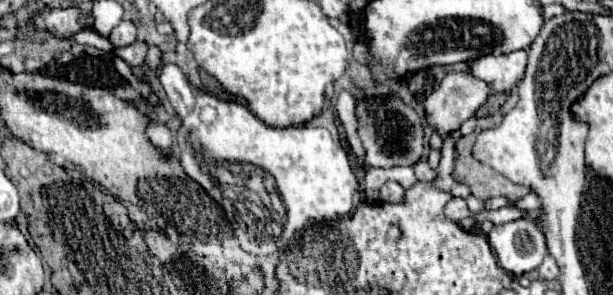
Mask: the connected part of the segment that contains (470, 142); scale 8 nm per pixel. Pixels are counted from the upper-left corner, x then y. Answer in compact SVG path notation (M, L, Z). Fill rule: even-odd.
M464 136L458 144L458 160L454 166L454 176L458 182L466 184L472 192L474 198L478 200L488 200L492 196L506 196L510 200L526 196L530 190L524 186L518 186L514 182L508 182L502 174L494 172L490 166L478 162L472 156L472 146L474 146L476 136Z

